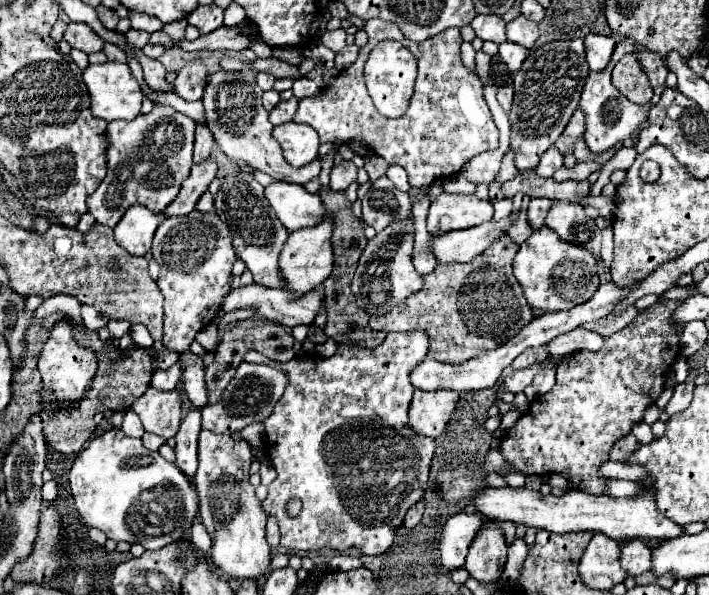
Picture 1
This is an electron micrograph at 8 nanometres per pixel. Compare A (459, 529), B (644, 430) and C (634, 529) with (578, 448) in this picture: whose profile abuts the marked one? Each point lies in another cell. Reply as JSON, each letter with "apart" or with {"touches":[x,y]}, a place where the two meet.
{"A":"apart","B":{"touches":[635,424]},"C":{"touches":[587,492]}}

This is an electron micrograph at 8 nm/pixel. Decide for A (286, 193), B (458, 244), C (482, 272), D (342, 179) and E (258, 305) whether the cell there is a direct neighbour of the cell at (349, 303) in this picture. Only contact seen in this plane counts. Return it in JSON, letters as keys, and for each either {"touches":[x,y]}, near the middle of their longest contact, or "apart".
{"A":{"touches":[322,203]},"B":"apart","C":{"touches":[373,328]},"D":{"touches":[334,189]},"E":{"touches":[324,294]}}

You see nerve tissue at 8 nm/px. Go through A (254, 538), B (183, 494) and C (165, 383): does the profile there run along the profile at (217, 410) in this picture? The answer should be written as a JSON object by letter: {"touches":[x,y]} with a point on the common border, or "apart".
{"A":{"touches":[215,432]},"B":"apart","C":"apart"}

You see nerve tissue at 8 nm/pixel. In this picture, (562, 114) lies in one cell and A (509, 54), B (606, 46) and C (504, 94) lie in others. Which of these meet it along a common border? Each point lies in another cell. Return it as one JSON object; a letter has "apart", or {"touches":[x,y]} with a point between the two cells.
{"A":{"touches":[523,61]},"B":{"touches":[585,55]},"C":{"touches":[512,99]}}

